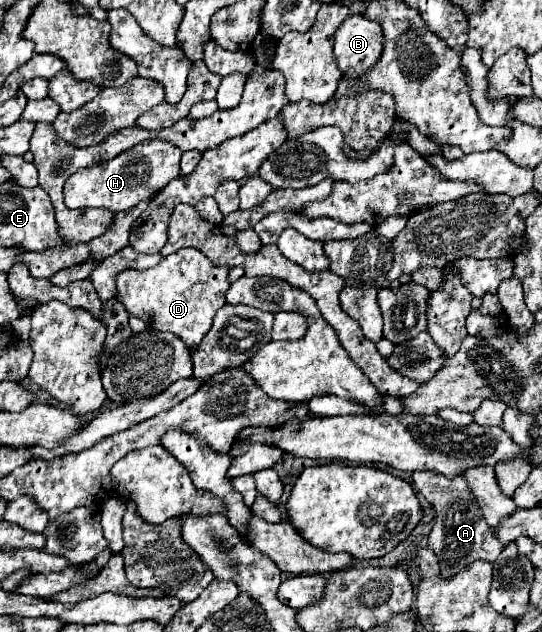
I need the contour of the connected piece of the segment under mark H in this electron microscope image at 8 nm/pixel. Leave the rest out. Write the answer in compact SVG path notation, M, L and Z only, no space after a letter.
M151 140L133 146L125 154L111 158L109 162L101 162L95 166L87 166L71 174L65 182L65 206L67 208L107 208L111 212L131 210L137 202L151 198L159 190L163 190L173 178L181 174L181 150L177 150L171 142Z

